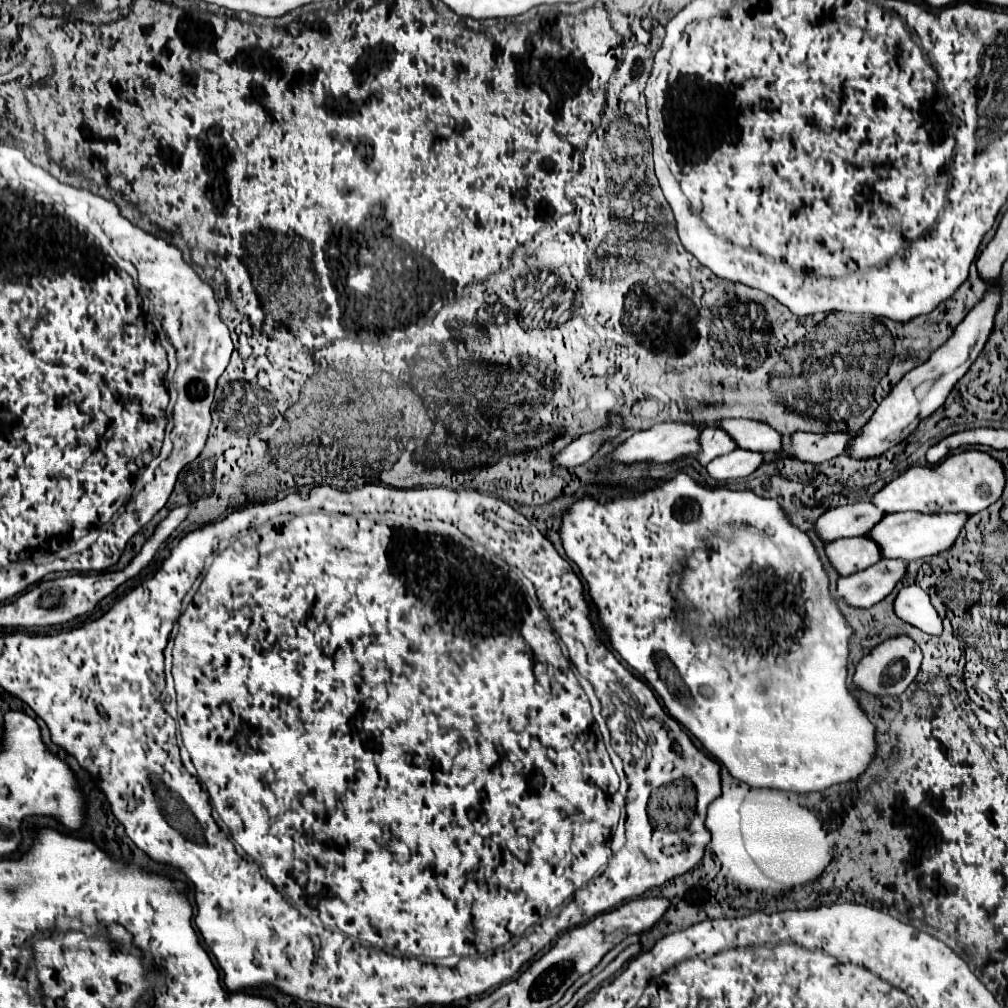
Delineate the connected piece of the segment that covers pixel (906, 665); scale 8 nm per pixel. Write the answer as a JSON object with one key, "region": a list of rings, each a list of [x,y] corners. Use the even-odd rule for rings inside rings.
{"region":[[[901,636],[901,638],[889,638],[883,644],[875,646],[855,668],[855,676],[853,676],[853,684],[875,696],[875,698],[883,698],[883,696],[901,696],[909,684],[915,680],[919,666],[921,666],[921,650],[919,646],[909,638],[909,636]]]}

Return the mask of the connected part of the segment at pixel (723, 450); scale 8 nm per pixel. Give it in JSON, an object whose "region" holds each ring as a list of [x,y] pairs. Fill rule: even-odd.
{"region":[[[703,430],[699,434],[699,452],[689,454],[693,460],[697,460],[701,466],[707,466],[713,458],[729,454],[735,450],[735,442],[731,442],[731,438],[727,438],[727,434],[723,434],[723,430]]]}

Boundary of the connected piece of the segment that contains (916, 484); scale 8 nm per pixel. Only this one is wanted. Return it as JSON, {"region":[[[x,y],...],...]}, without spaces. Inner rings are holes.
{"region":[[[967,450],[949,456],[937,466],[913,466],[887,486],[883,486],[871,504],[883,514],[895,512],[921,512],[921,514],[941,514],[941,512],[965,512],[975,514],[997,502],[1005,488],[1005,474],[1001,464],[985,452]]]}

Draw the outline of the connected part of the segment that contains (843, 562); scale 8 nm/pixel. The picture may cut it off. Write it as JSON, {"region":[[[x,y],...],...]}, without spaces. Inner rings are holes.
{"region":[[[841,538],[825,546],[825,556],[839,576],[861,572],[879,562],[879,548],[869,538]]]}

